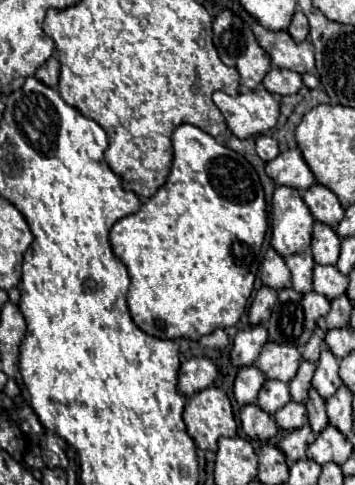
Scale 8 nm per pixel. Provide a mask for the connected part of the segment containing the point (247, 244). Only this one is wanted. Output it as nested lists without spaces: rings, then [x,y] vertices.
[[[180,125],[174,133],[172,133],[172,147],[174,147],[174,159],[172,159],[172,169],[170,175],[166,179],[166,183],[140,207],[138,213],[132,213],[120,221],[114,223],[114,227],[110,229],[110,245],[114,255],[124,263],[124,267],[128,269],[130,275],[130,287],[128,287],[128,307],[132,313],[134,323],[146,331],[148,335],[160,337],[160,339],[176,339],[176,337],[202,337],[212,333],[216,327],[230,327],[236,325],[240,315],[244,313],[246,301],[252,295],[254,289],[254,279],[256,279],[256,271],[258,265],[262,261],[260,249],[264,243],[264,235],[268,229],[268,217],[266,217],[266,203],[264,203],[264,191],[260,185],[260,179],[254,171],[254,167],[236,151],[216,143],[214,137],[210,137],[208,133],[204,133],[202,129],[194,127],[194,125]]]

